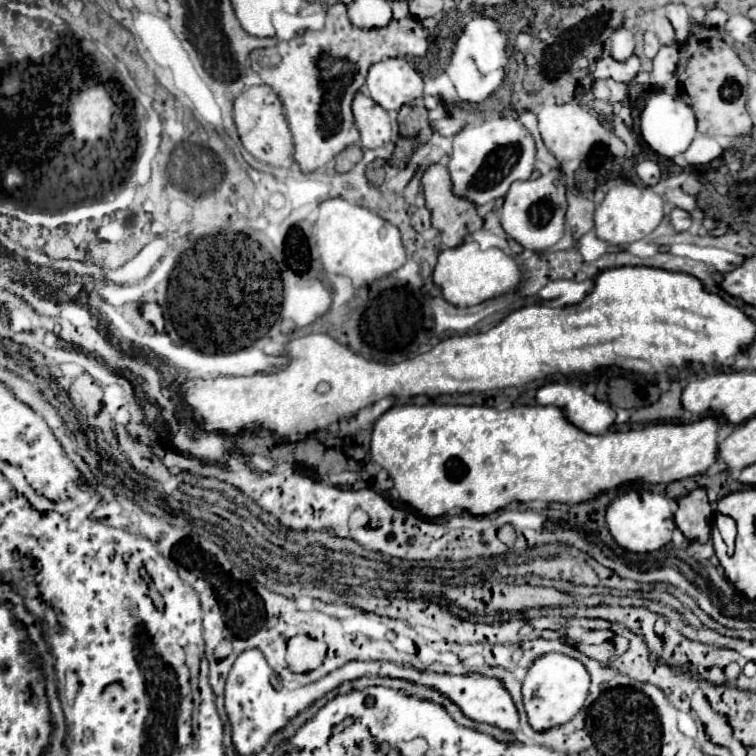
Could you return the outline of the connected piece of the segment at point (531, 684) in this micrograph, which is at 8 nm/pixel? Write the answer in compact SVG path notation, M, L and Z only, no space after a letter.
M551 651L541 655L529 667L523 681L523 705L529 715L529 723L535 731L545 731L549 727L559 727L571 721L583 707L589 691L589 673L579 659Z

